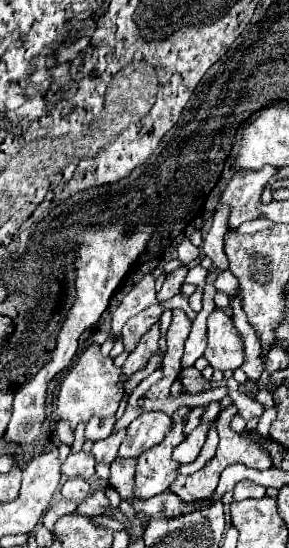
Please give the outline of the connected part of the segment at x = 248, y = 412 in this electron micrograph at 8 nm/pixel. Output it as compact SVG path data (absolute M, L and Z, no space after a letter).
M234 378L228 380L228 390L230 390L230 398L234 400L234 404L238 406L238 414L246 420L250 418L260 418L264 412L264 406L258 400L250 400L246 394L238 392L238 382Z

